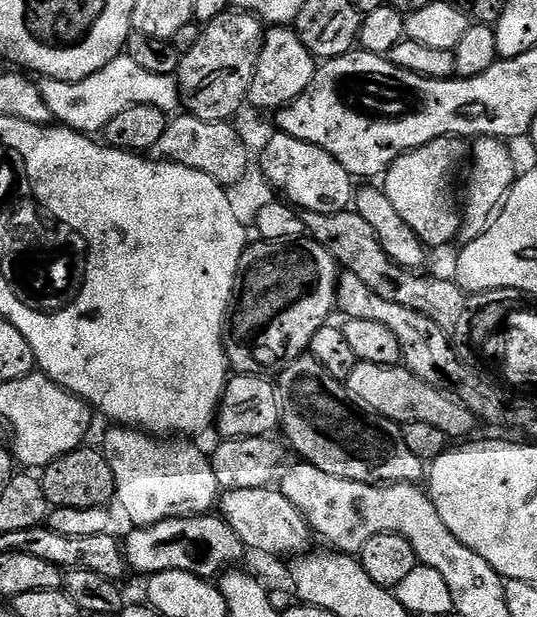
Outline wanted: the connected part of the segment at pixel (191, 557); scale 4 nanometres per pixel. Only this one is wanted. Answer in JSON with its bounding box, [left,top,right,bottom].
[122,513,246,580]

